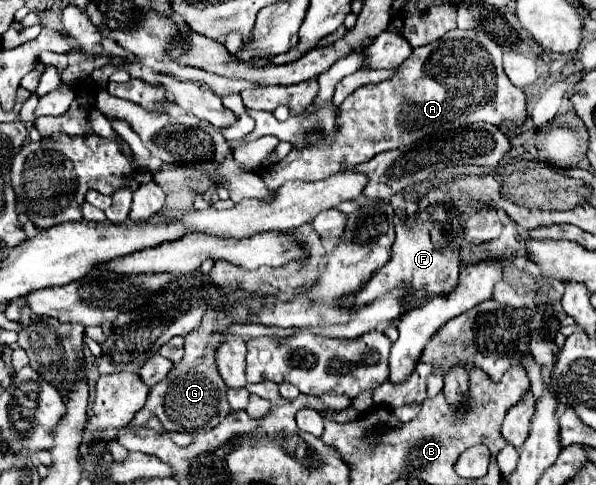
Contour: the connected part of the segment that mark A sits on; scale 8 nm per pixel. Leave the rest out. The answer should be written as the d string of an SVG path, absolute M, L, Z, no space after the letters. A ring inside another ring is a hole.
M453 29L443 39L413 49L393 77L355 89L339 107L335 139L323 139L319 147L291 149L285 159L263 171L263 181L271 191L277 191L289 179L319 181L343 167L365 163L383 151L411 145L429 133L477 121L487 121L503 131L517 129L525 121L525 95L505 75L501 49L491 37Z

